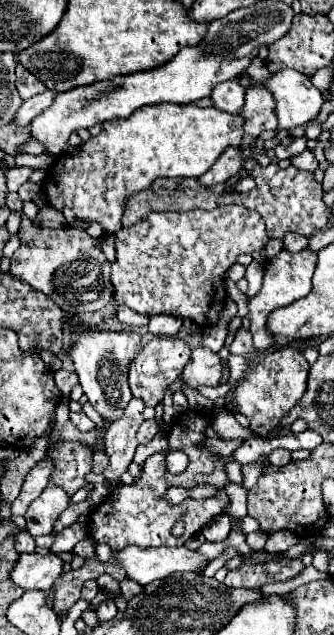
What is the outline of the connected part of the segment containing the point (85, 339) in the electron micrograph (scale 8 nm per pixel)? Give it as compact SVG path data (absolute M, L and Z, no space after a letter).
M71 330L71 360L75 372L83 386L83 392L91 406L109 422L117 422L125 414L125 406L131 400L131 390L127 386L127 366L141 348L141 338L137 332L97 332L97 330Z

